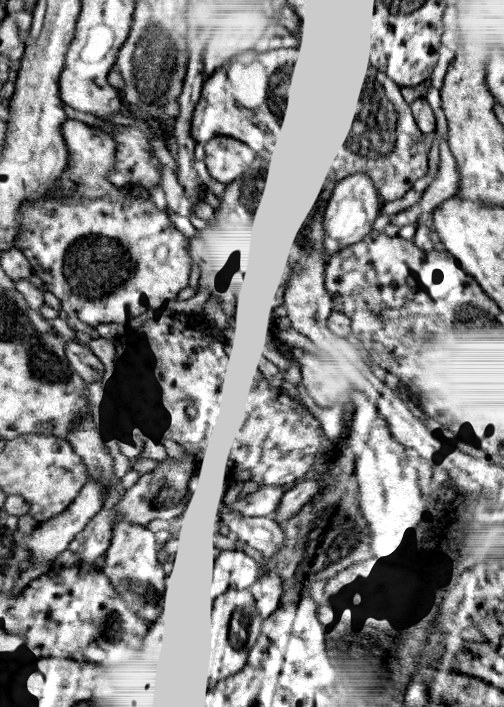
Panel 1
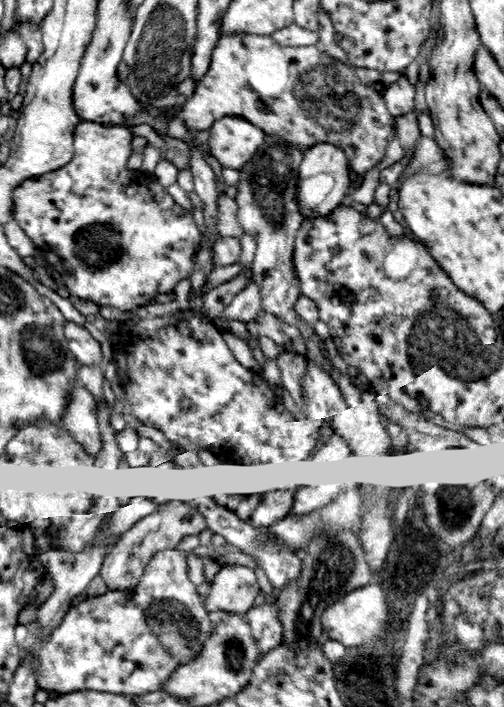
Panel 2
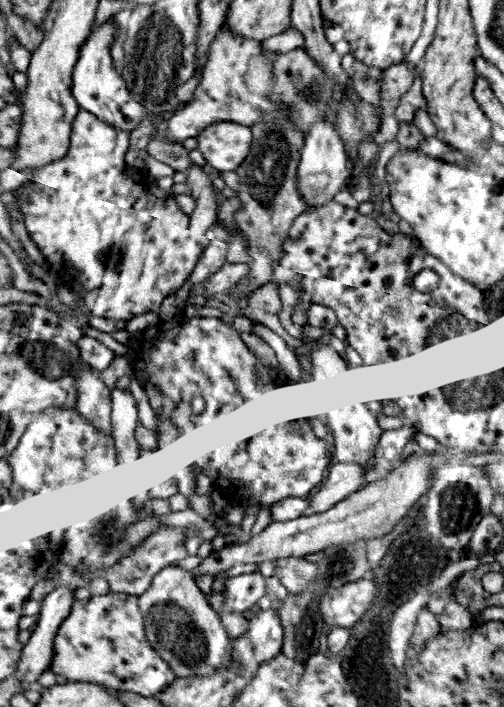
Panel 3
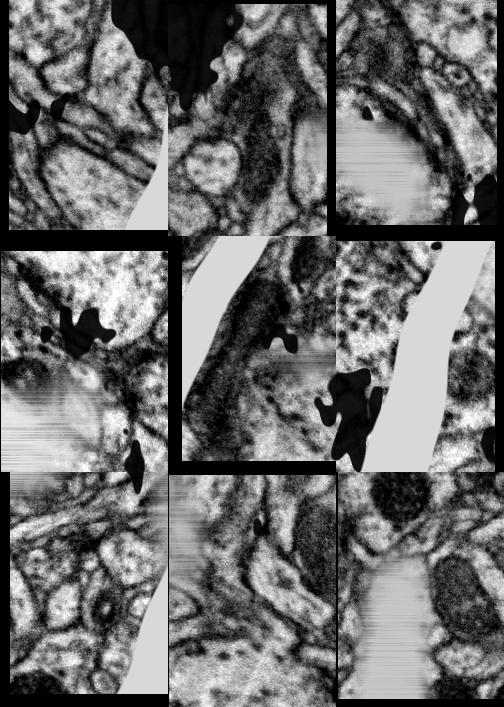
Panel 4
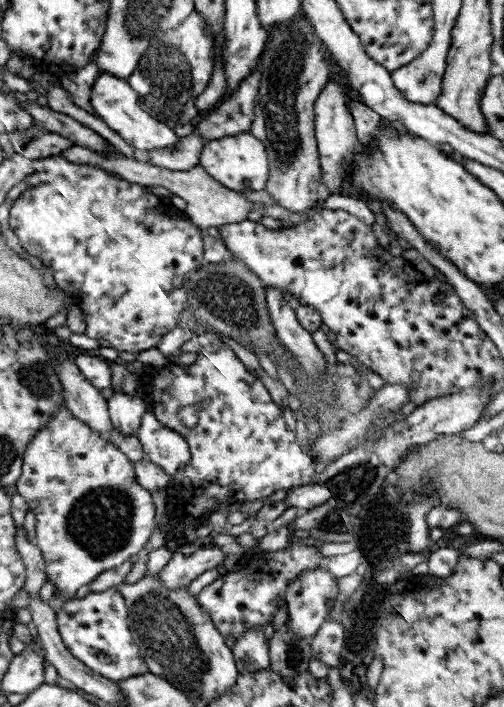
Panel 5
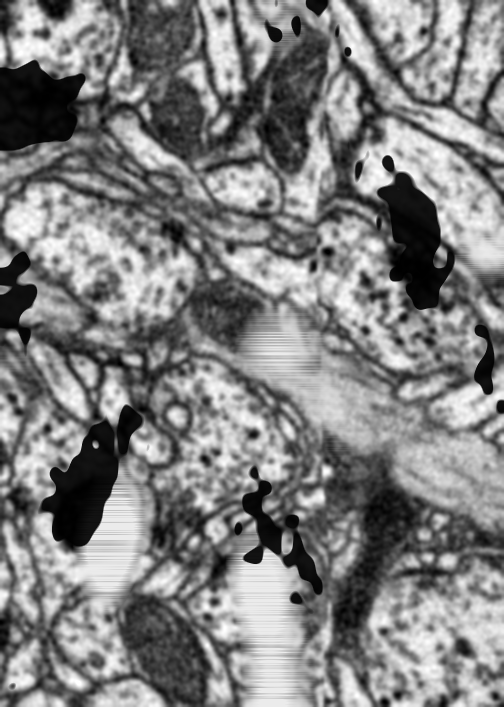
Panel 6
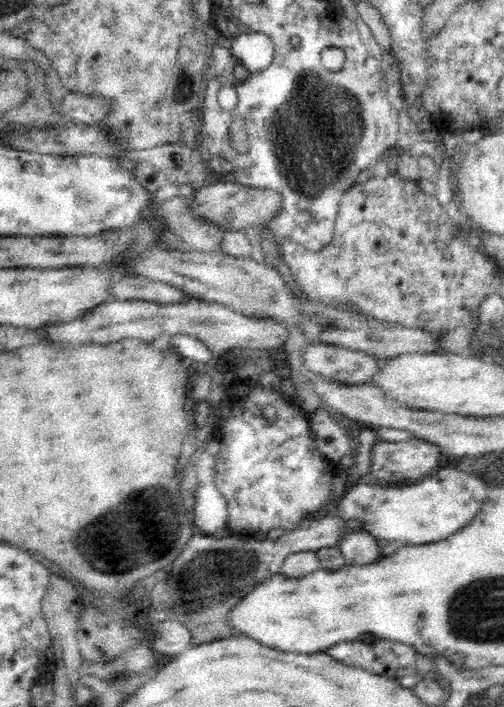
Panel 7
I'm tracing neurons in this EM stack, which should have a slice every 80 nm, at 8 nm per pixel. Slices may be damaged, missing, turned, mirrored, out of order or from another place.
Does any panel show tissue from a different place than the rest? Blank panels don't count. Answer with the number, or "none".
7

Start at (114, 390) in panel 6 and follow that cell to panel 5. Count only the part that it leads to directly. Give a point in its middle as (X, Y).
(125, 412)

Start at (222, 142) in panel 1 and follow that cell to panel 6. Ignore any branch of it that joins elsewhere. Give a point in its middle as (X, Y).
(249, 187)

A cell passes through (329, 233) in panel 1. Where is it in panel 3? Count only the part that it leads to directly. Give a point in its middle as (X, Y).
(322, 166)

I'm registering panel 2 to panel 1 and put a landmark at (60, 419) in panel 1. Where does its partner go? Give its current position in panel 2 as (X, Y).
(61, 413)

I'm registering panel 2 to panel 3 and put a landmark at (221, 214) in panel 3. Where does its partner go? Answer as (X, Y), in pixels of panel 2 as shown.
(230, 223)

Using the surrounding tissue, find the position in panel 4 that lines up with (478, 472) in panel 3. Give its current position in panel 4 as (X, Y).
(480, 470)

